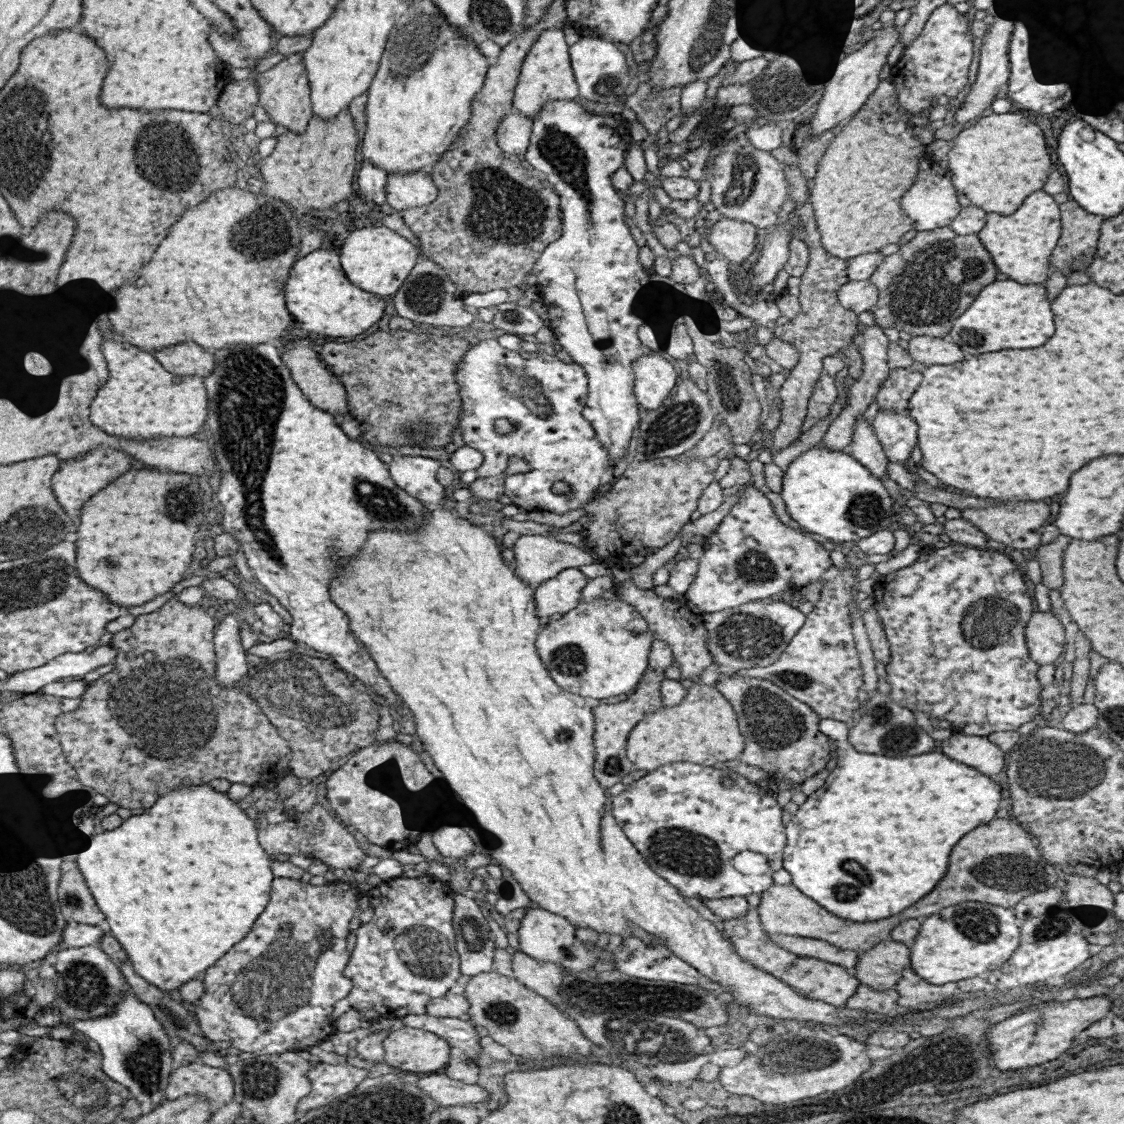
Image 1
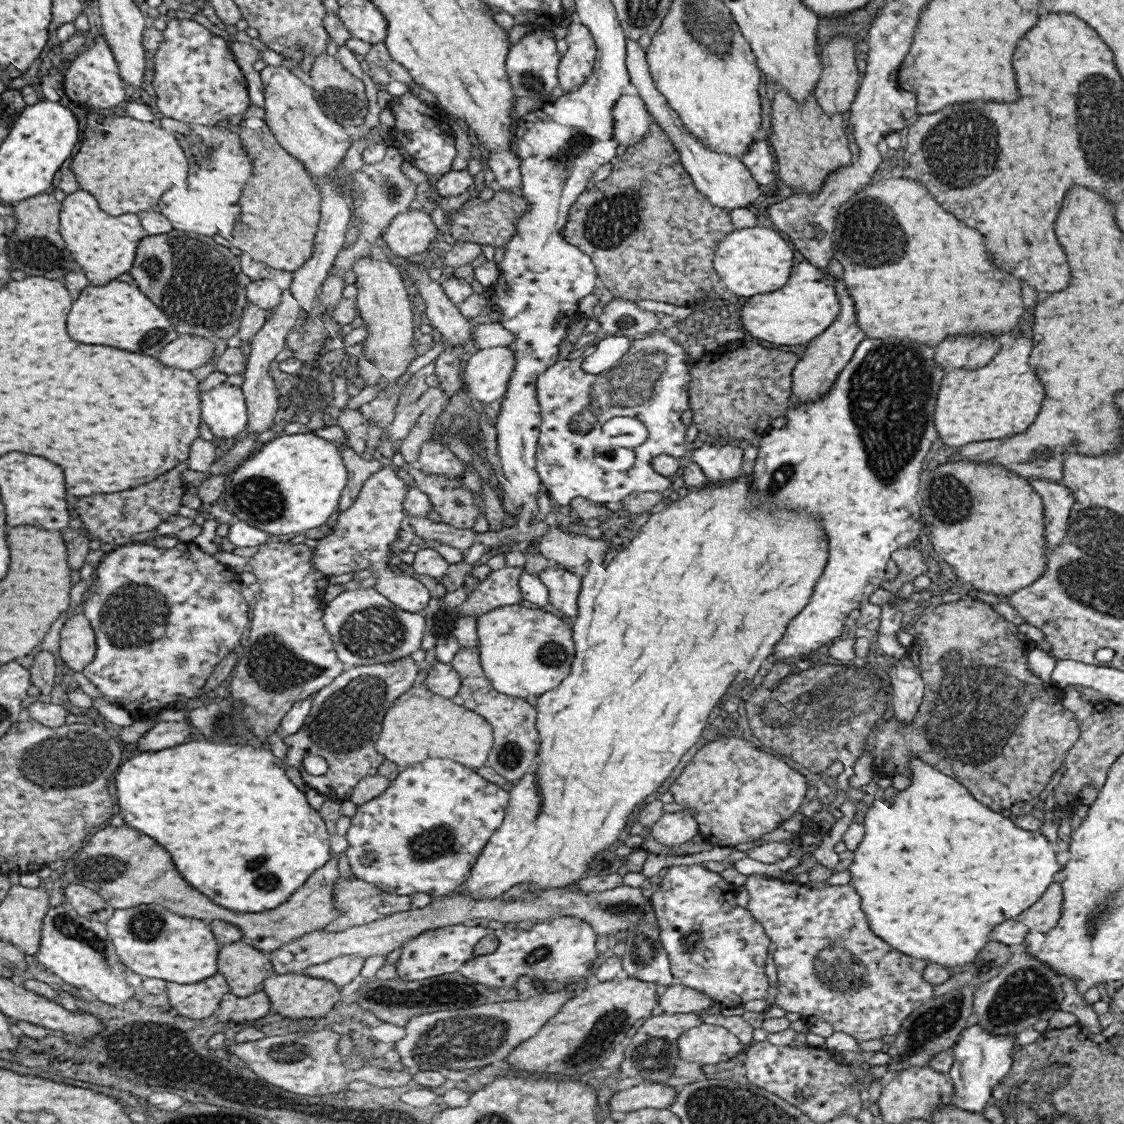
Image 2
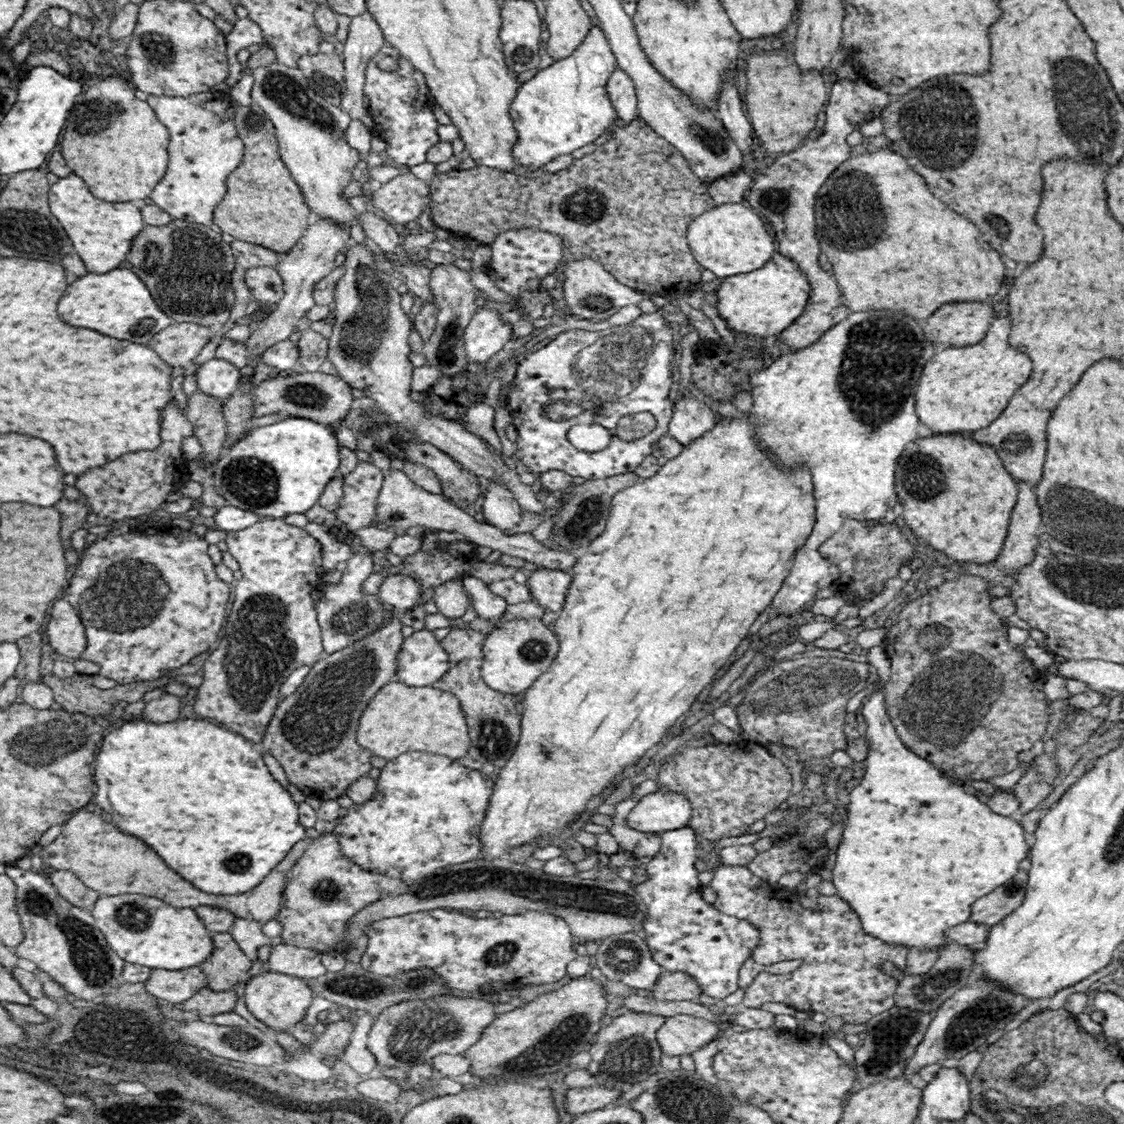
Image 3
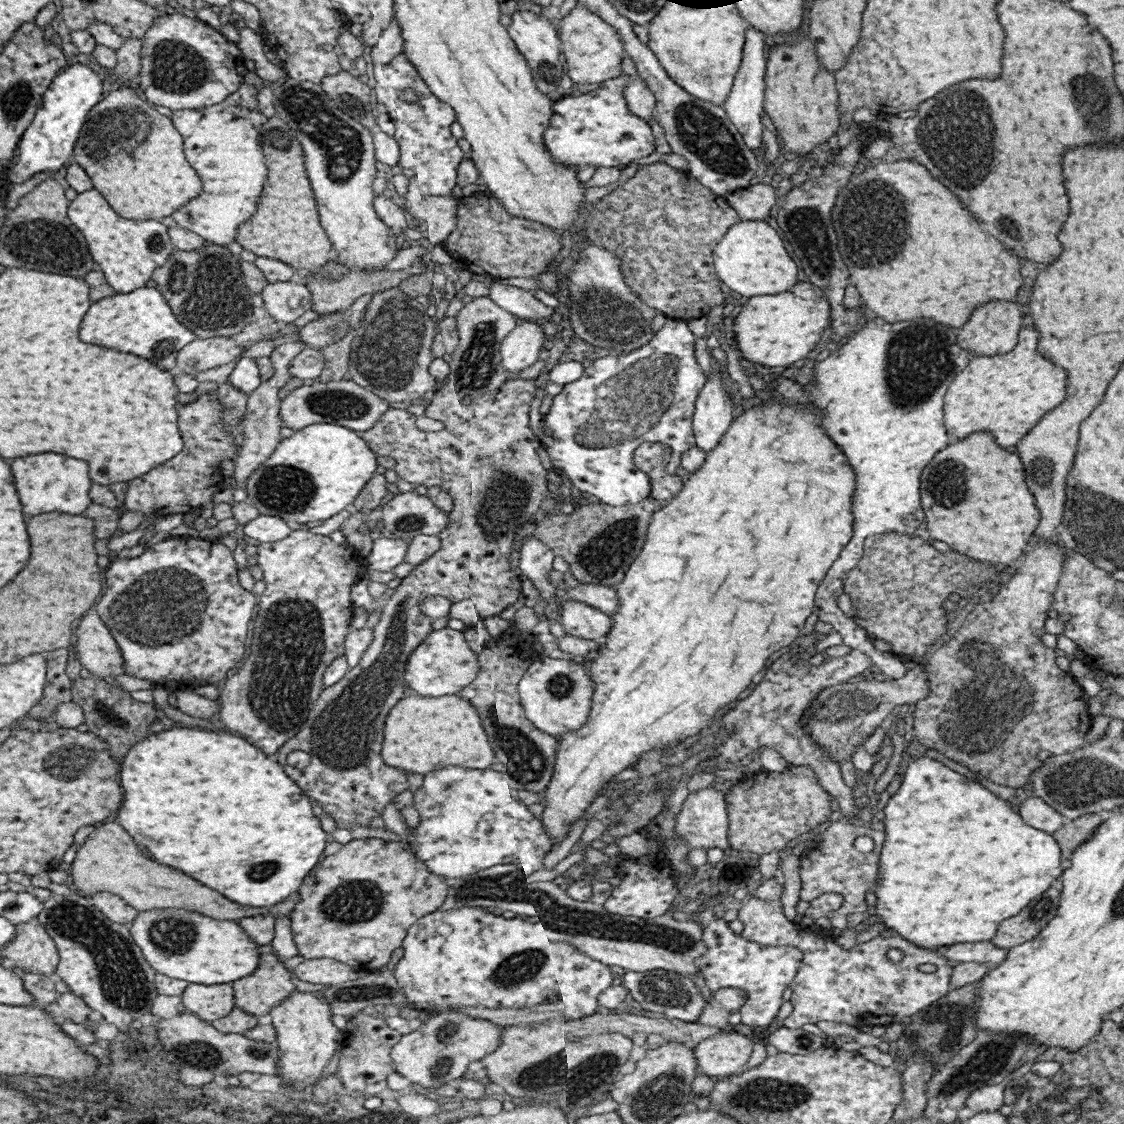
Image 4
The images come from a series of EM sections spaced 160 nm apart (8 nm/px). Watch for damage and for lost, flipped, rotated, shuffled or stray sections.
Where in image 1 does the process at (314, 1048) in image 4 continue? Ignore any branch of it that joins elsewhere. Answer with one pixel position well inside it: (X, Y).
(816, 980)

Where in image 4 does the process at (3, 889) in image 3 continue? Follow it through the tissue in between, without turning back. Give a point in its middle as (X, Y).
(32, 949)

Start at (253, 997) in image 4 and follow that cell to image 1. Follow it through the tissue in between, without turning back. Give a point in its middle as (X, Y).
(879, 967)

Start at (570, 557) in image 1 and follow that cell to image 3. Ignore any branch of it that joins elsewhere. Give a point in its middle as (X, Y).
(370, 346)

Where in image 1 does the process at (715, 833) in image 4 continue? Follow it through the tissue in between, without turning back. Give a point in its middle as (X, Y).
(450, 841)

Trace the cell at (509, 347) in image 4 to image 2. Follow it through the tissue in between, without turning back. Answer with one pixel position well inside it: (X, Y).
(488, 376)

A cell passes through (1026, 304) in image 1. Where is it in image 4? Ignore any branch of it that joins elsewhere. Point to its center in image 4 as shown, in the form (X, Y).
(140, 323)

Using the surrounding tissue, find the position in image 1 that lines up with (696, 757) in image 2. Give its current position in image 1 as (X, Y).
(421, 762)

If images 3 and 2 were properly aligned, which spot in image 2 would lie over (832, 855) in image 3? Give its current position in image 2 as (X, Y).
(855, 860)

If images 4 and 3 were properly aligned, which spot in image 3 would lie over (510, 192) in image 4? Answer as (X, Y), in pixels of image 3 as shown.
(491, 165)

